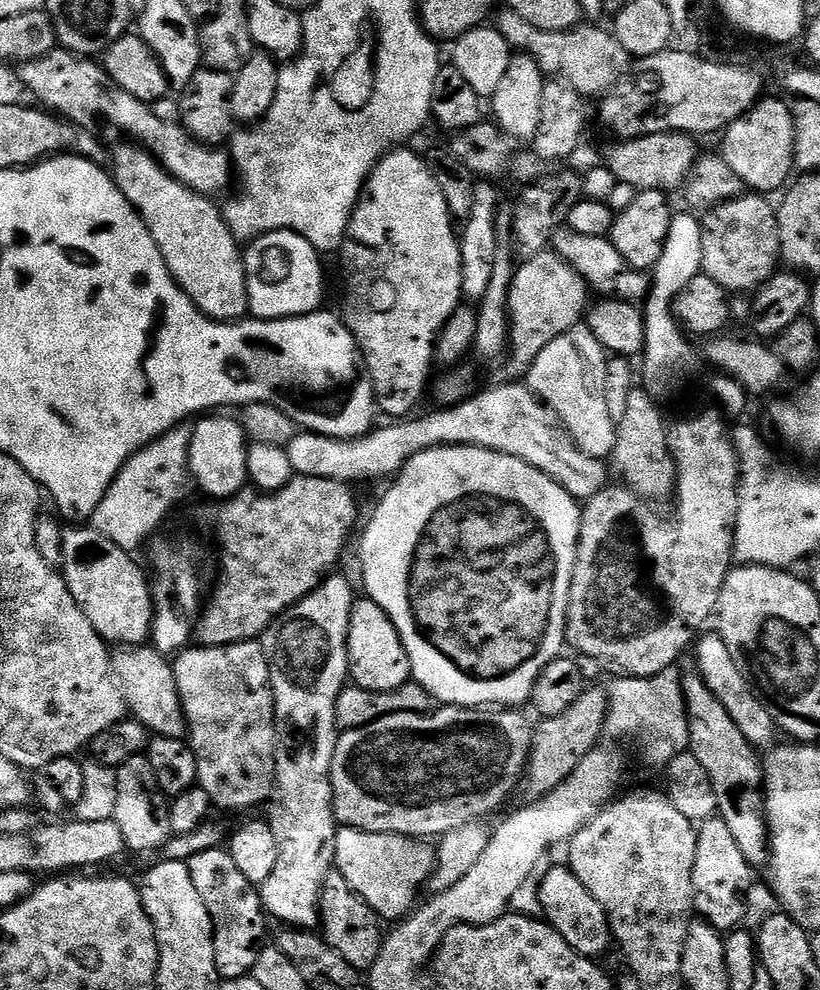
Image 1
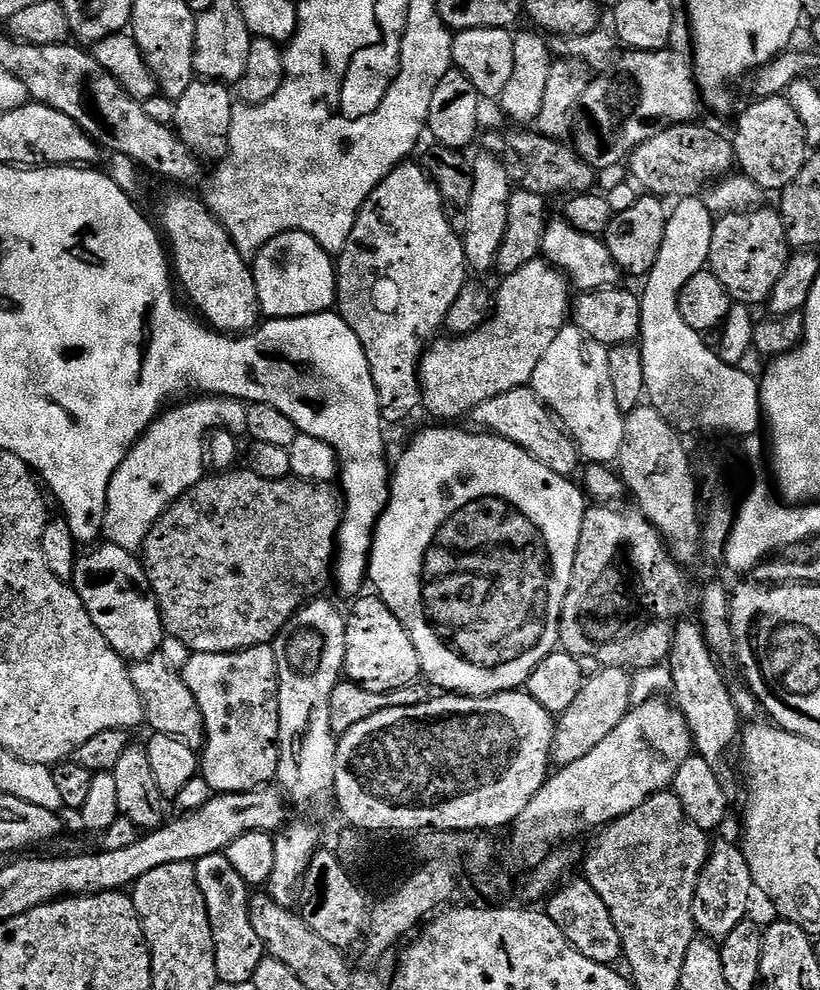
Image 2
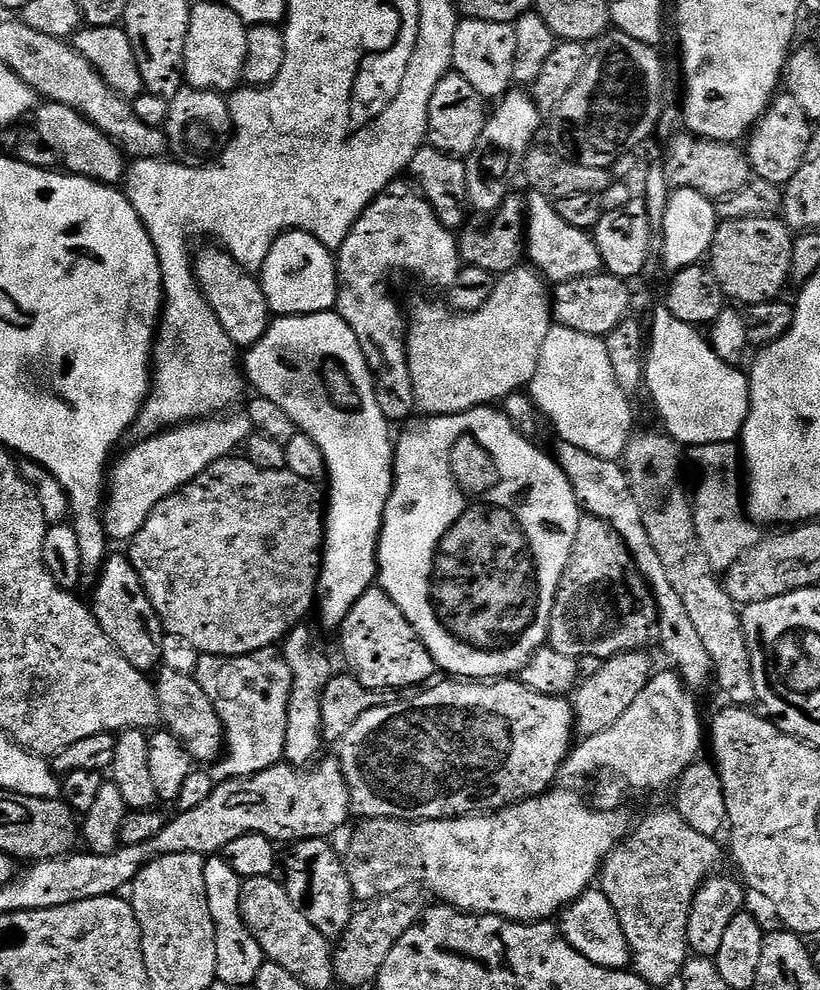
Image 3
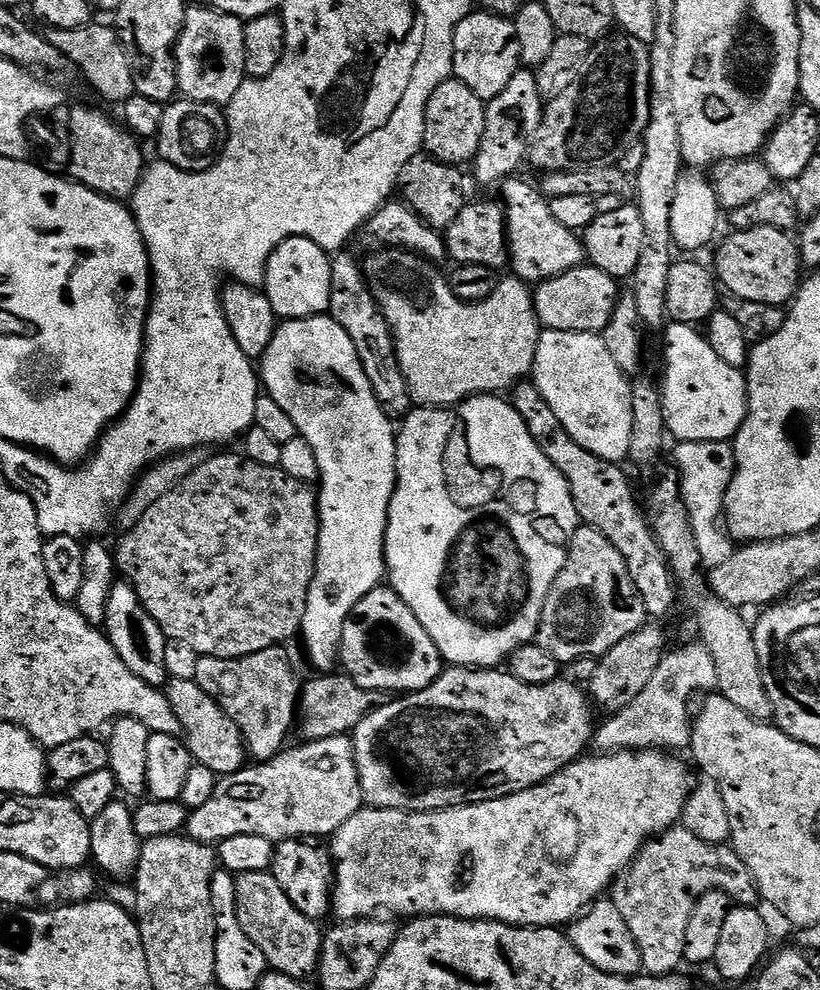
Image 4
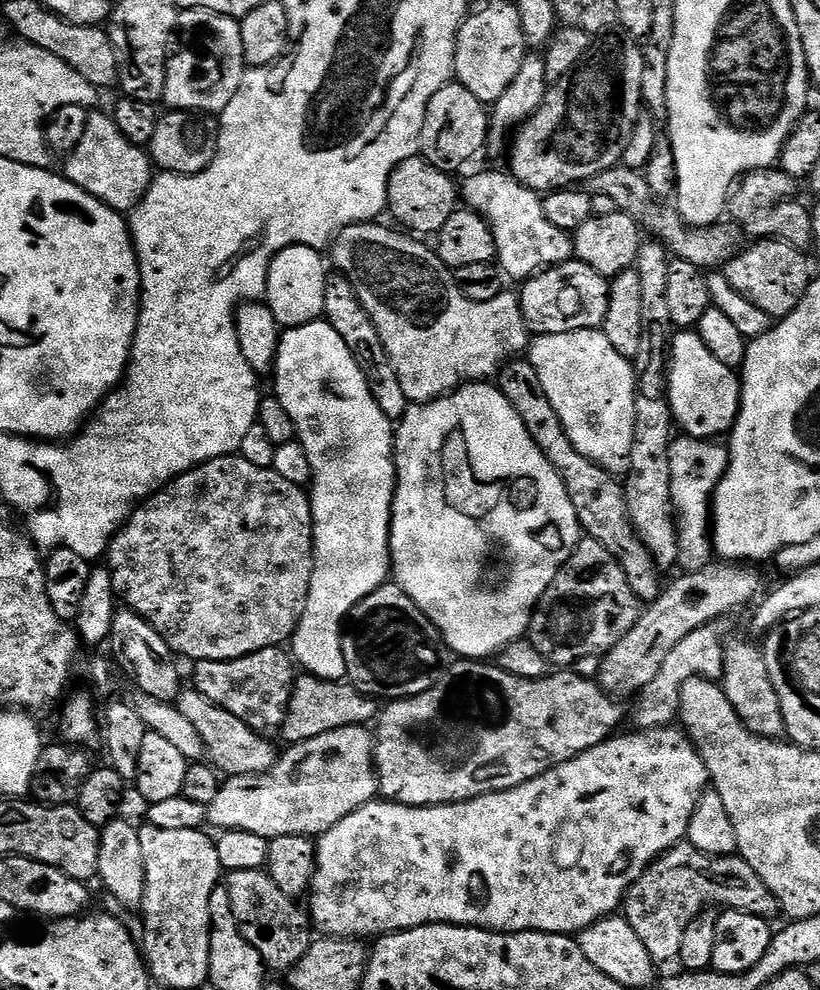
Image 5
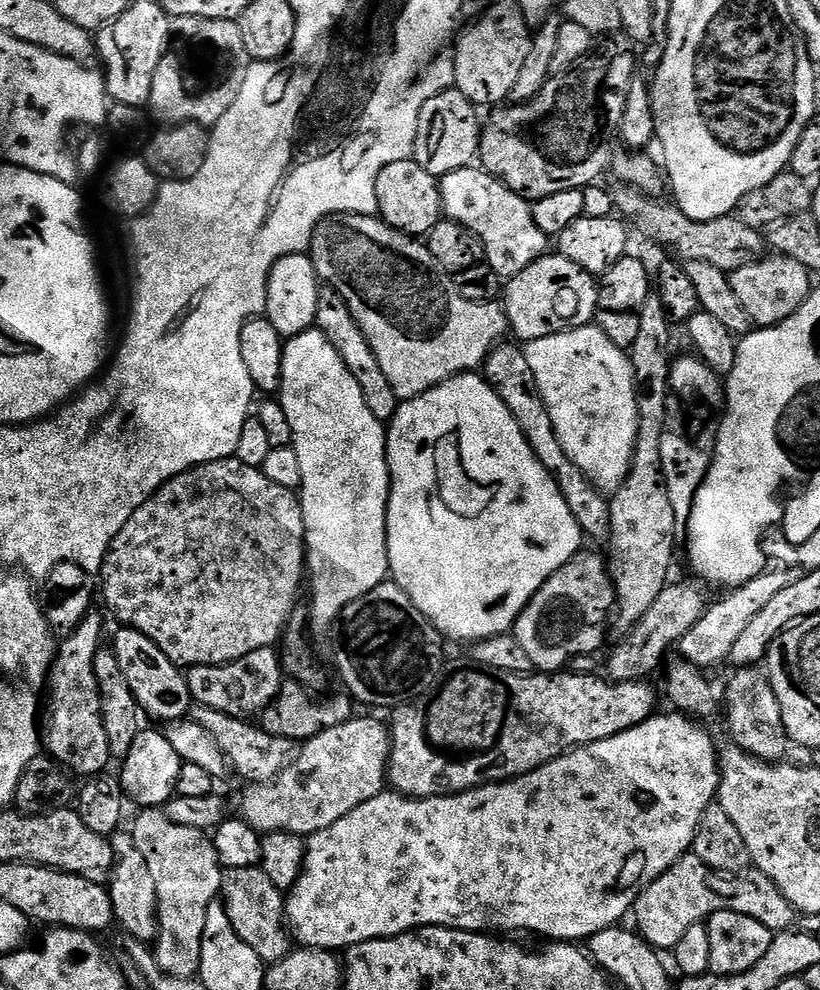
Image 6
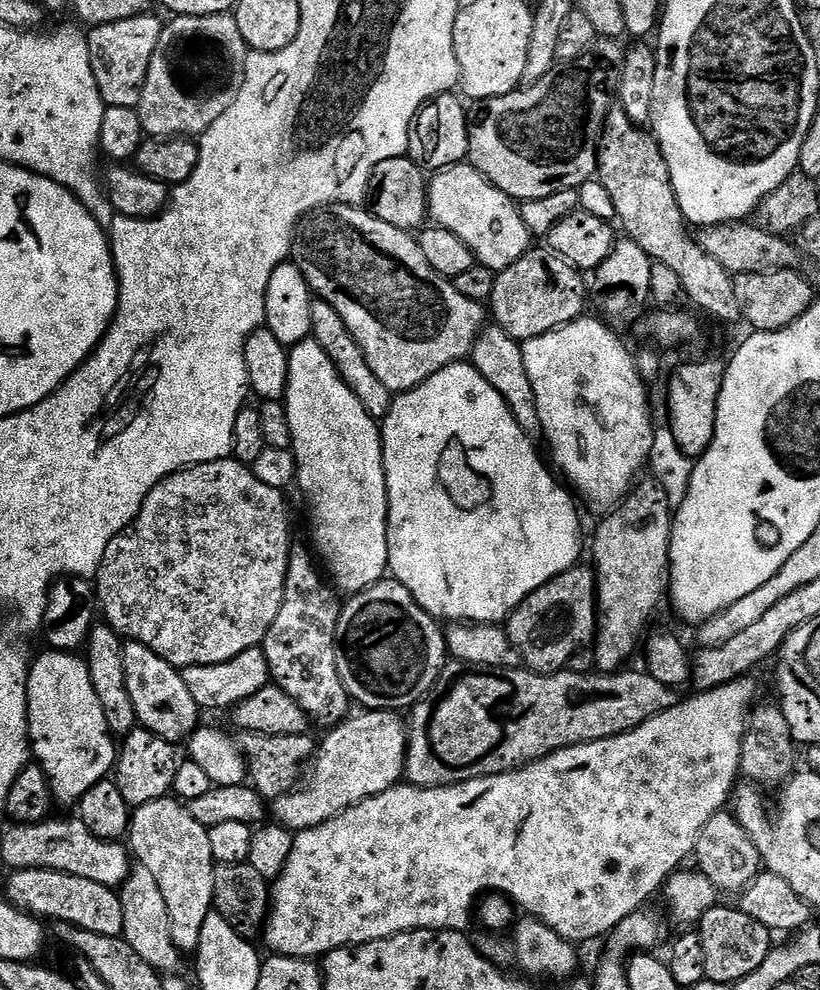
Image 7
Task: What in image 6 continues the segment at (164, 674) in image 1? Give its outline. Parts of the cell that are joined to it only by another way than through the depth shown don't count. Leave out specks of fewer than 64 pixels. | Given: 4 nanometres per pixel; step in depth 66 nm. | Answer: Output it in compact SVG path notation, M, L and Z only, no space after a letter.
M197 707L194 712L196 723L206 729L210 738L218 742L225 761L248 784L268 784L280 772L288 767L294 756L293 741L286 738L278 738L270 734L265 728L249 722L238 716L228 716L213 708Z

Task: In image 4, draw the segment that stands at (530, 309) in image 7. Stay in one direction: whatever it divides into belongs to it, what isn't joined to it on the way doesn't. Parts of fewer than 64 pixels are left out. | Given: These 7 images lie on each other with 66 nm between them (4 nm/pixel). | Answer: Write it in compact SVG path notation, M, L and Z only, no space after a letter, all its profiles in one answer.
M581 266L558 278L543 280L534 288L534 306L541 329L550 332L603 333L610 318L614 318L614 310L622 295L620 288L613 276L591 266Z

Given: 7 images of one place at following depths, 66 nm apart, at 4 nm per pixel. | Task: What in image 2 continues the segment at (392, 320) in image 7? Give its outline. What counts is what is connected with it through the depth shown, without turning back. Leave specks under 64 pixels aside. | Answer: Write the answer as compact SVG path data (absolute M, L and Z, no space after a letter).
M547 260L526 262L522 270L514 270L499 282L500 289L494 292L494 311L481 328L469 336L433 339L420 357L422 404L441 416L441 421L459 421L459 416L467 417L482 402L498 398L498 394L529 387L542 354L550 350L554 338L569 323L570 285L564 273Z

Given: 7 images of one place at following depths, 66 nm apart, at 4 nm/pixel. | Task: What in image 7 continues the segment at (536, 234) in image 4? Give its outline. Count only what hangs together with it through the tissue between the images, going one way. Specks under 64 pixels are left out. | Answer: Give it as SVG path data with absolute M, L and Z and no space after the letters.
M468 162L437 172L428 180L428 220L437 228L458 234L472 251L479 267L494 273L514 266L514 262L530 250L530 234L526 222L522 222L520 204L498 190Z

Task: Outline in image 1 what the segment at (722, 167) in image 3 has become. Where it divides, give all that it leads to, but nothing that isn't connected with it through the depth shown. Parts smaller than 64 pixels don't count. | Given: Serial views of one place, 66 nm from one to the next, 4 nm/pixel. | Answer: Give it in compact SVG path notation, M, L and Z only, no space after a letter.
M663 132L639 136L633 140L620 140L612 148L606 160L606 166L614 170L620 182L629 184L641 192L659 190L672 194L675 188L683 189L692 170L696 166L698 151L697 141L682 132Z

